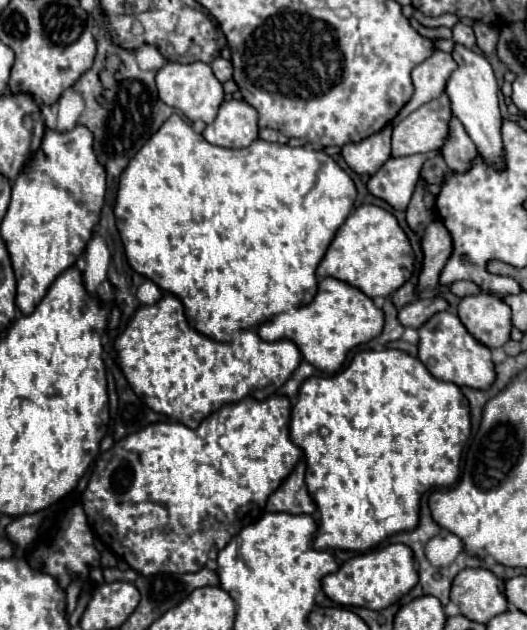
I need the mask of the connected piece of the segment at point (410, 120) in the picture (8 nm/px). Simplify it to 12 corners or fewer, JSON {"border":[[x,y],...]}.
{"border":[[447,94],[393,126],[391,156],[443,148],[453,118]]}

